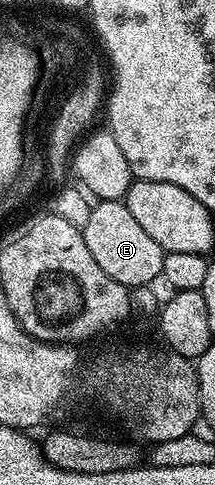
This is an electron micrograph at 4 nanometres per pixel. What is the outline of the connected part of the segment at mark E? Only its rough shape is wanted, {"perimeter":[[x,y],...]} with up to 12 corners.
{"perimeter":[[120,201],[83,228],[95,263],[126,287],[160,278],[165,250]]}

